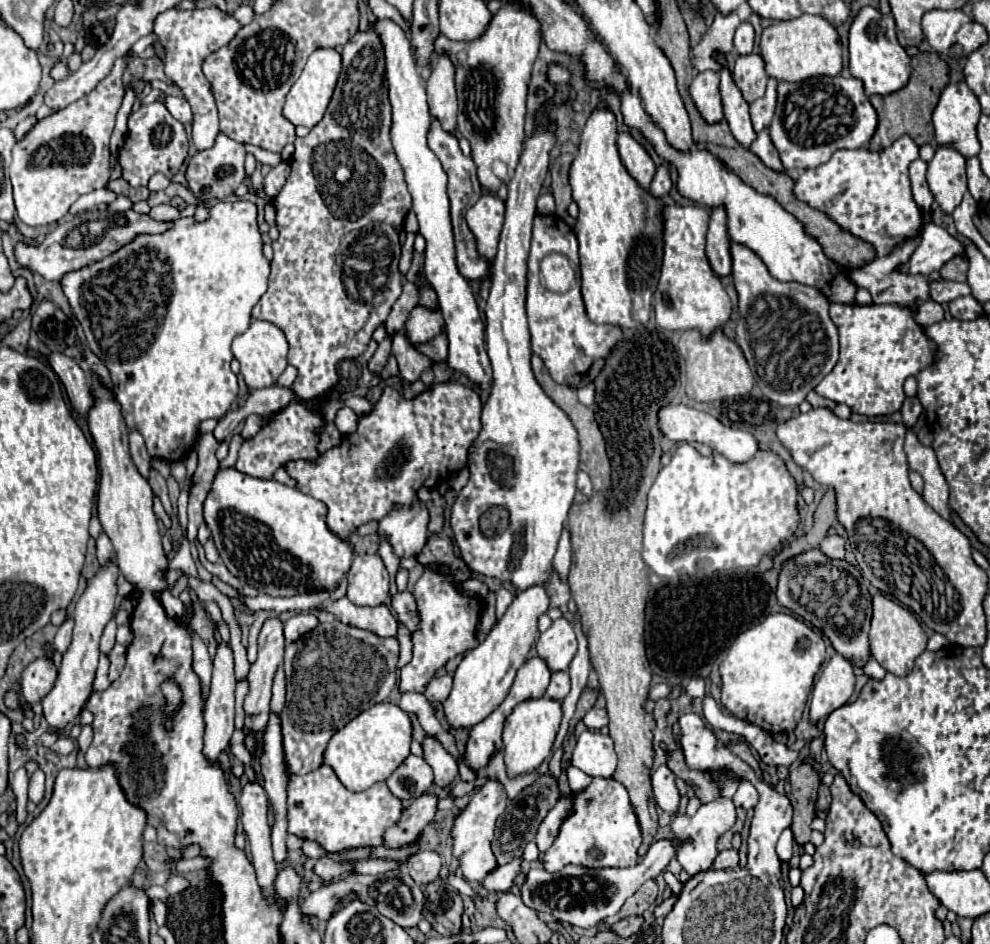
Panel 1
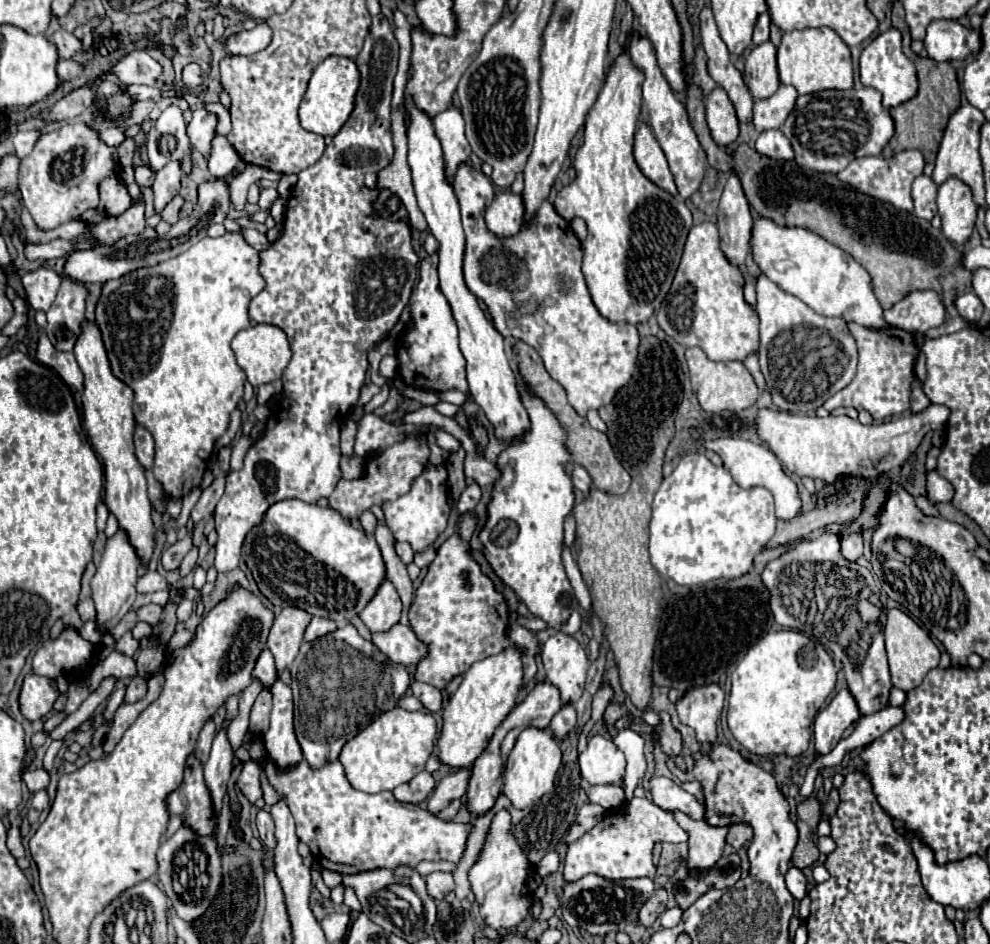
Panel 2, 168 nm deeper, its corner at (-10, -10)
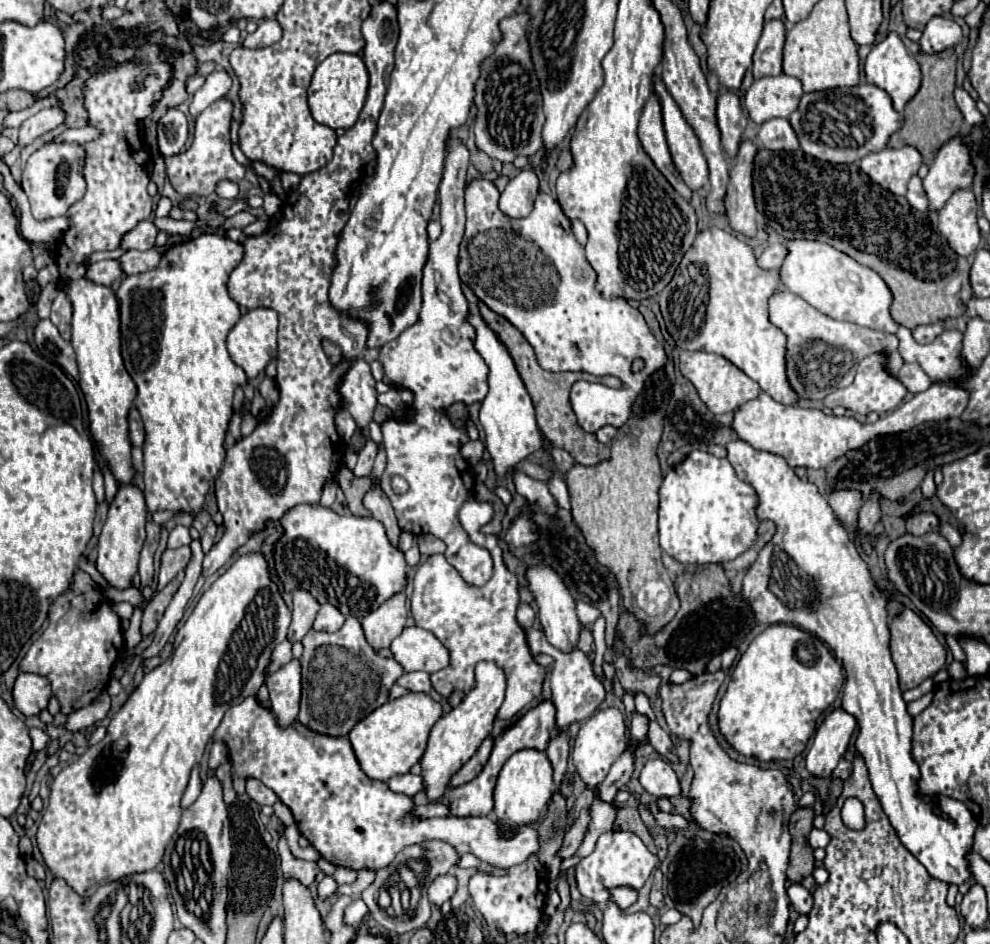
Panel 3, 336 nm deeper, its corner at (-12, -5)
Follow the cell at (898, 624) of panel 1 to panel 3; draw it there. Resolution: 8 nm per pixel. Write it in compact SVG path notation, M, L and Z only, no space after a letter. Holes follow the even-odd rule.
M904 608L898 616L890 620L890 650L892 660L896 664L898 676L900 676L900 688L910 690L916 688L924 678L934 676L940 668L944 668L946 662L946 648L940 644L932 628L910 608Z

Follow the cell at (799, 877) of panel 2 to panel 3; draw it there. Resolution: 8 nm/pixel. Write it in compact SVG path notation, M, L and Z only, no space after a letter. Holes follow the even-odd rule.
M792 882L788 886L788 896L790 896L790 902L794 906L794 910L798 914L808 914L810 908L812 908L812 894L800 884L800 882Z

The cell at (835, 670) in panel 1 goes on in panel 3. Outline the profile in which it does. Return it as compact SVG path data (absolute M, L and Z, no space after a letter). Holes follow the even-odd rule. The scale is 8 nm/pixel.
M842 706L834 708L816 730L814 742L806 754L806 768L814 776L830 776L846 752L854 728L856 718Z

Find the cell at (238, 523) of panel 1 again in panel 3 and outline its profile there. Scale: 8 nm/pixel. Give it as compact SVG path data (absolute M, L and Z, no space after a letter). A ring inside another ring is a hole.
M298 504L280 518L280 524L284 532L274 544L274 570L286 592L304 588L318 600L318 604L332 604L346 616L364 618L370 610L378 608L386 598L406 586L404 554L390 546L384 526L374 518L358 518L352 514L340 516L332 508Z

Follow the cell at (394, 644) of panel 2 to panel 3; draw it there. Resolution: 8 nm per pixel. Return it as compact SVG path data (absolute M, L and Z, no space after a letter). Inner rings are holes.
M418 626L404 628L402 634L392 640L390 650L406 672L424 670L432 674L448 666L448 650L432 632Z

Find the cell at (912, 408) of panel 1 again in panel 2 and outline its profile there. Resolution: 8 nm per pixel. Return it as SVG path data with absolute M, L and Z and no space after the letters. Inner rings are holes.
M918 377L910 385L910 403L912 403L912 411L914 413L918 413L918 411L922 411L922 409L926 409L930 405L930 399L924 395Z

